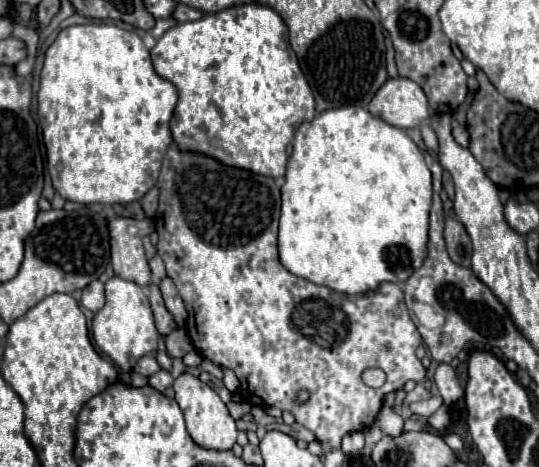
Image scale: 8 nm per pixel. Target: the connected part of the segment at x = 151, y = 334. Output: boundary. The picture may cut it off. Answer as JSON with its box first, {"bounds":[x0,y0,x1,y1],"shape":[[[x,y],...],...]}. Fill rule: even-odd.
{"bounds":[93,276,159,372],"shape":[[[113,276],[105,282],[105,298],[105,306],[93,318],[93,338],[95,344],[103,350],[103,354],[107,354],[113,360],[119,372],[129,372],[141,356],[157,350],[159,332],[153,322],[149,298],[143,286],[123,280],[119,276]]]}

